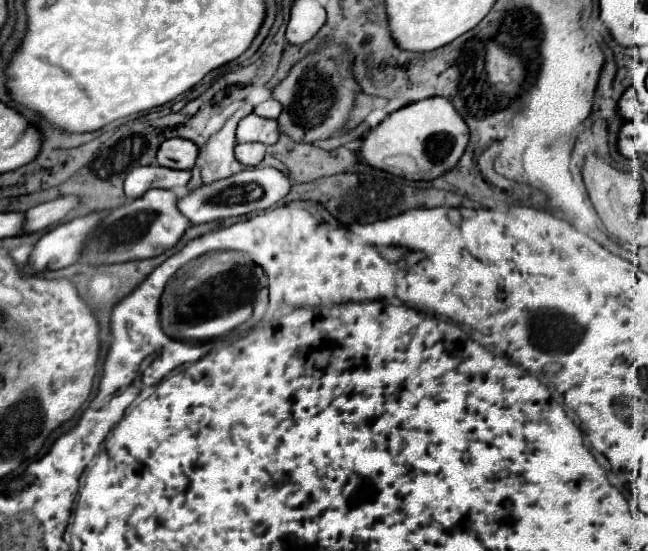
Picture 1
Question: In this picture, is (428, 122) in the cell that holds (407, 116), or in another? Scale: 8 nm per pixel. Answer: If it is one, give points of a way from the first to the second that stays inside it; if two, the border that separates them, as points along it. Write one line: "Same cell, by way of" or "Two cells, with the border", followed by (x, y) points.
Same cell, by way of (418, 127)

